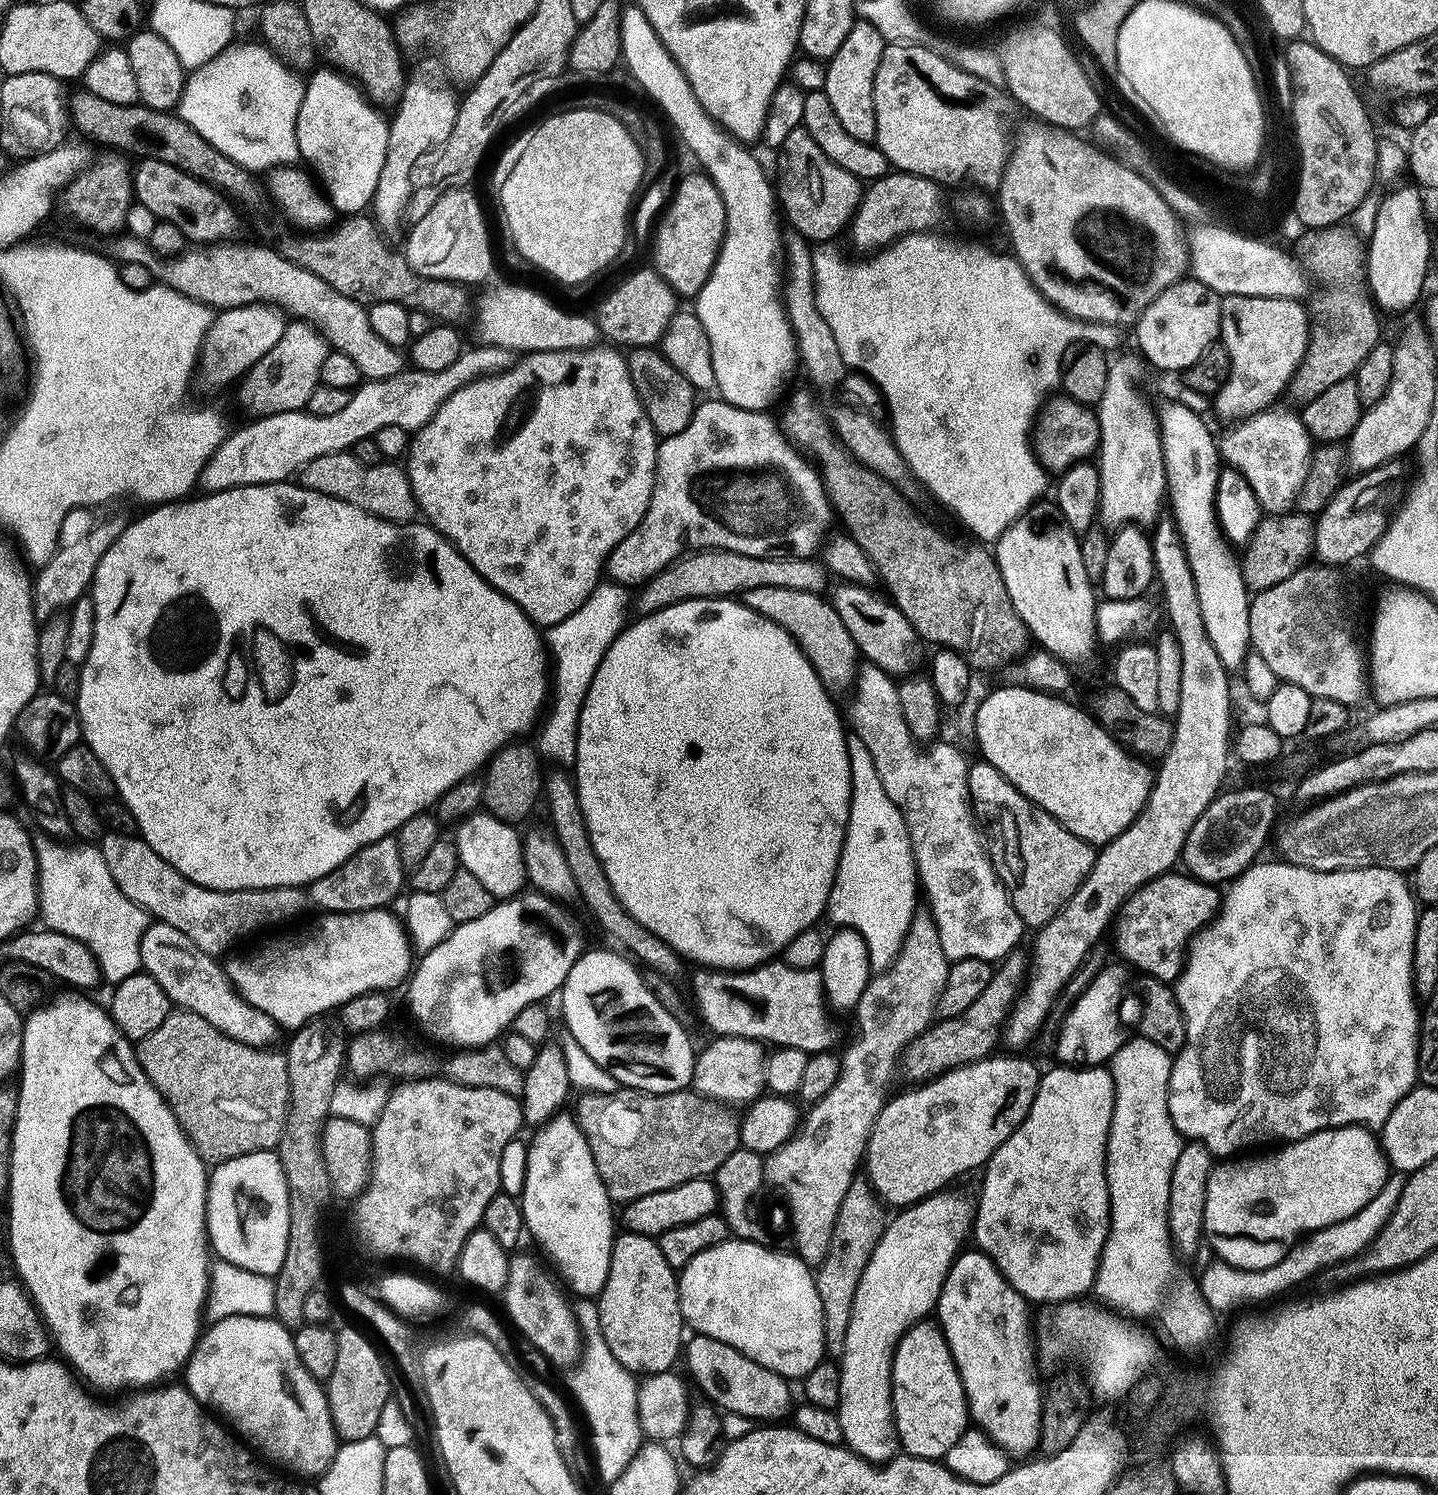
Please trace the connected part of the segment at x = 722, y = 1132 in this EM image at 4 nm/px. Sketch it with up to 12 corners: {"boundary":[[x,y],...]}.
{"boundary":[[695,1090],[584,1094],[614,1202],[711,1177],[740,1116]]}

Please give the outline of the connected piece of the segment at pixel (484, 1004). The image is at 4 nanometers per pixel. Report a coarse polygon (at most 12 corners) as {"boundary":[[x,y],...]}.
{"boundary":[[524,890],[419,957],[408,1008],[460,1050],[501,1039],[582,955]]}

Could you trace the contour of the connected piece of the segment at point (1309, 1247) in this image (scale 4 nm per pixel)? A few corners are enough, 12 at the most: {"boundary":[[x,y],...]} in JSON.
{"boundary":[[1389,1175],[1358,1214],[1307,1233],[1274,1266],[1215,1258],[1198,1272],[1213,1313],[1268,1300],[1333,1268],[1382,1230],[1404,1189]]}

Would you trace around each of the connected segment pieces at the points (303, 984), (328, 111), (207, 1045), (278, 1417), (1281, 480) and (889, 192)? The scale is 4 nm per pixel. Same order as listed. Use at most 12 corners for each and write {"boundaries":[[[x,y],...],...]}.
{"boundaries":[[[388,908],[334,912],[233,955],[284,1030],[392,990],[414,949]],[[328,66],[307,77],[301,157],[337,213],[371,205],[389,117]],[[172,1009],[136,1057],[201,1160],[279,1145],[285,1055]],[[275,1318],[203,1329],[182,1380],[300,1478],[336,1457],[325,1385]],[[1280,407],[1233,423],[1221,461],[1268,514],[1297,503],[1312,435]],[[892,170],[863,189],[853,246],[868,254],[939,229],[936,181]]]}

